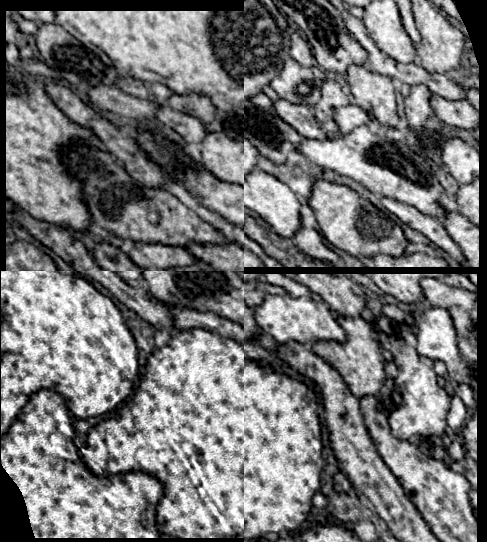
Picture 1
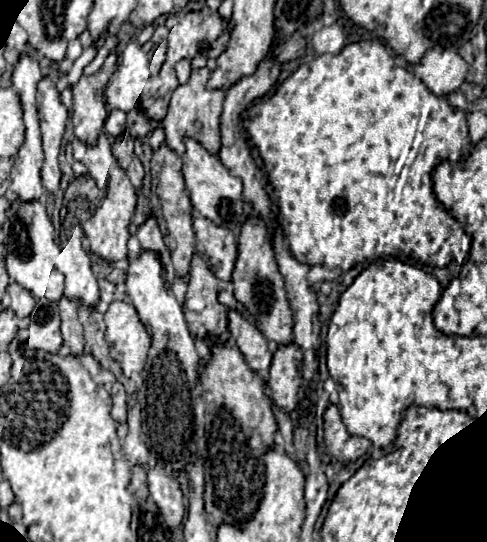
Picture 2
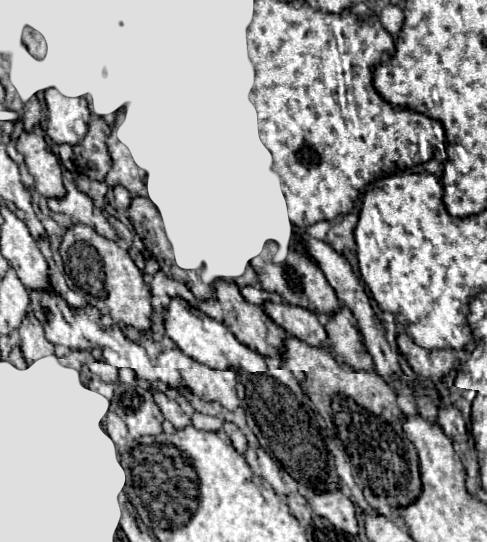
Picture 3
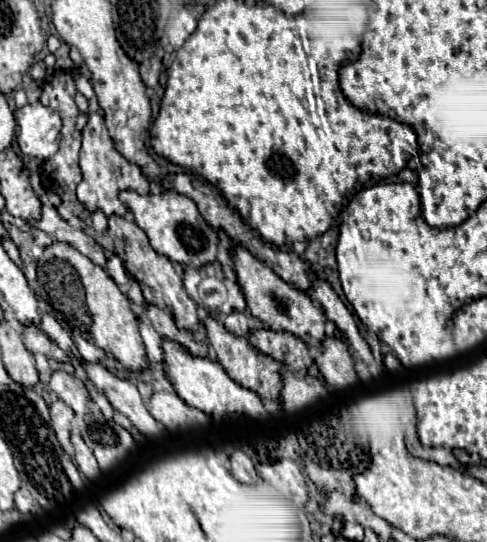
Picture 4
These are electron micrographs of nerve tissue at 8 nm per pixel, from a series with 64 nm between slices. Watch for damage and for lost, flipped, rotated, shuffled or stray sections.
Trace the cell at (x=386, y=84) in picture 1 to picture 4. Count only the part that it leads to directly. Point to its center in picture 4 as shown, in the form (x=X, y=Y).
(x=19, y=361)

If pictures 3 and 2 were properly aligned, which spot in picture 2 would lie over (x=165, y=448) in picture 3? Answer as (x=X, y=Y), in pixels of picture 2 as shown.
(x=52, y=374)

